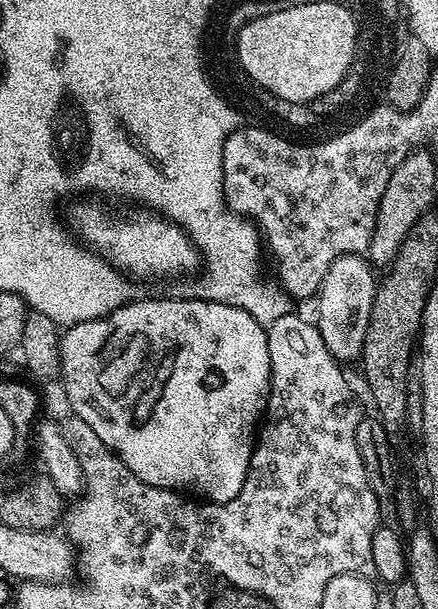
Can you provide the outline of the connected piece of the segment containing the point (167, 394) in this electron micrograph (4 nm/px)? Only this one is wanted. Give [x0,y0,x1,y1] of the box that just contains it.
[58,298,270,504]

